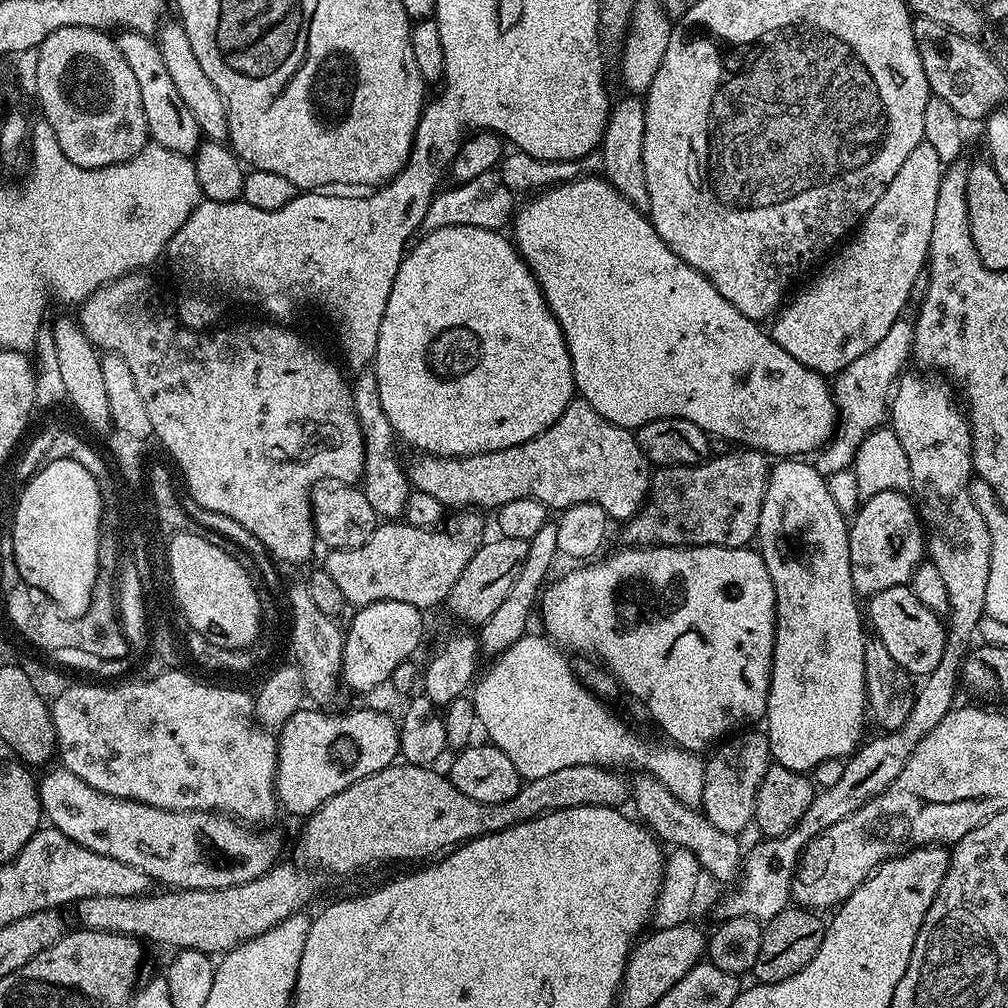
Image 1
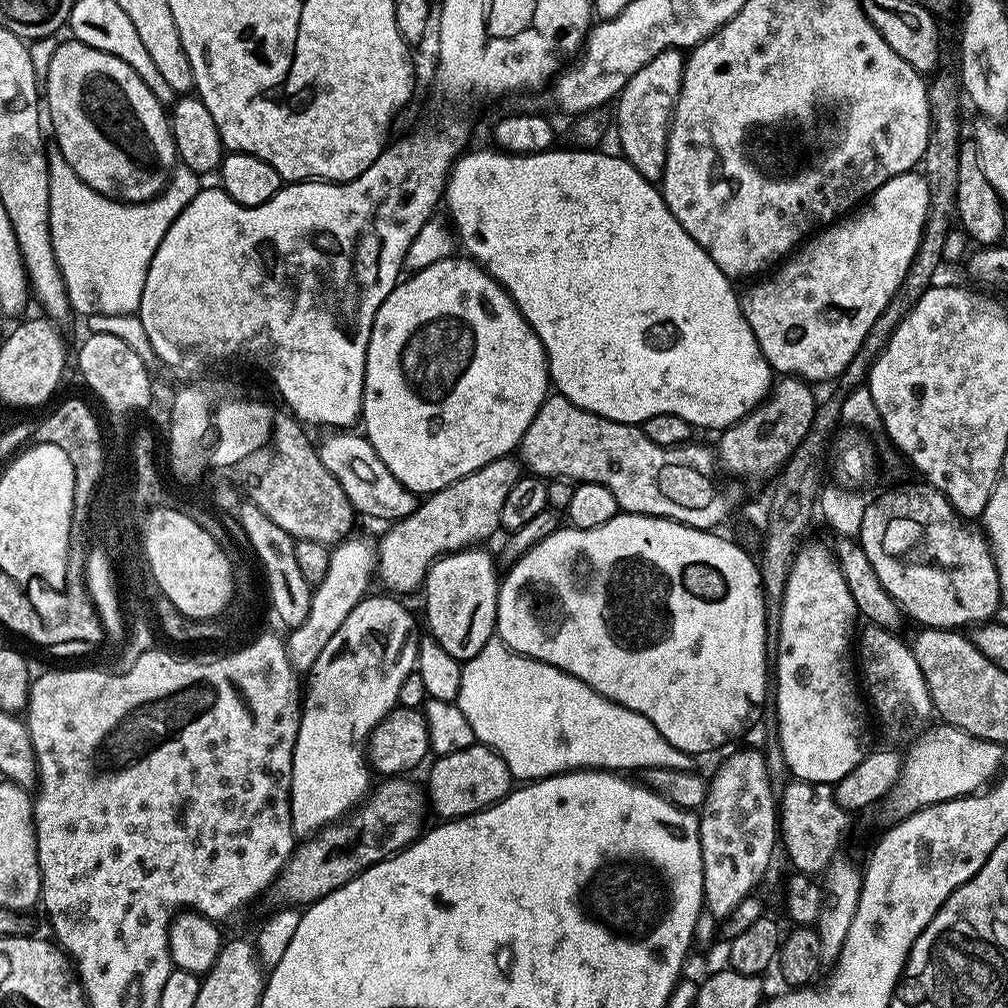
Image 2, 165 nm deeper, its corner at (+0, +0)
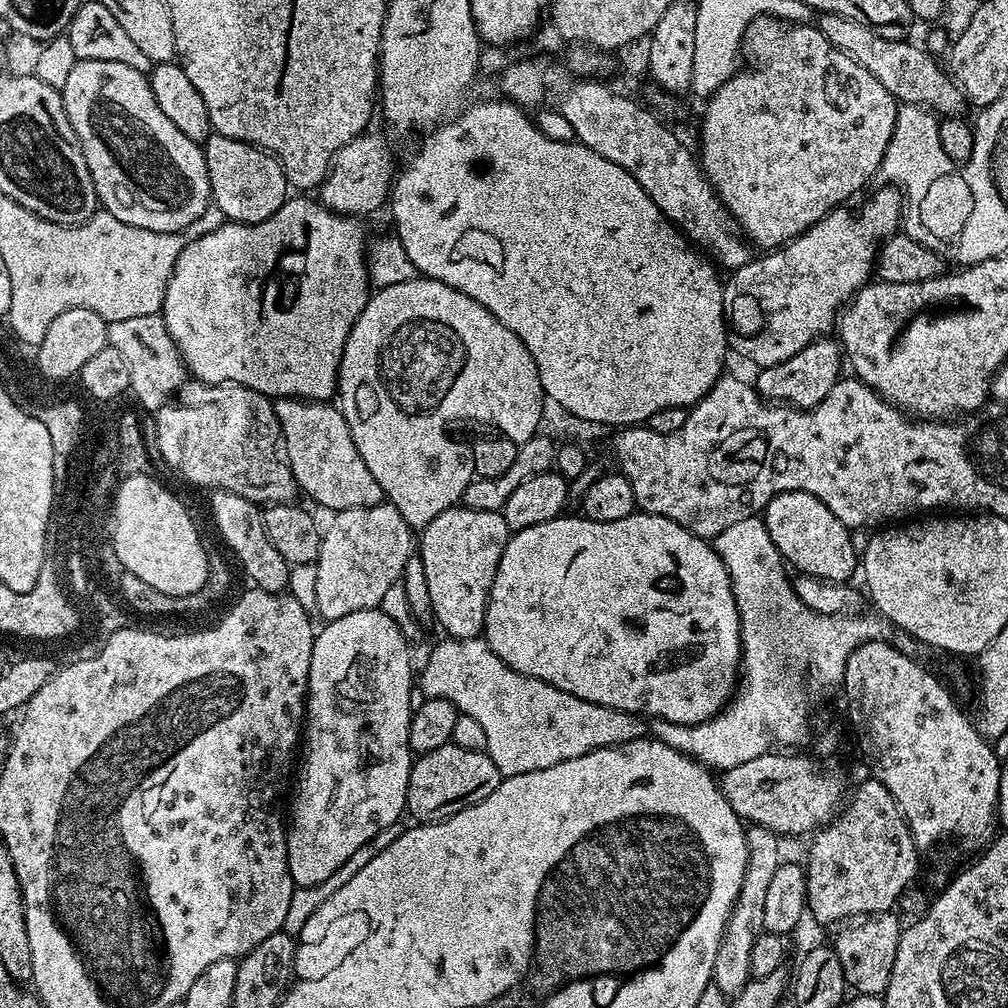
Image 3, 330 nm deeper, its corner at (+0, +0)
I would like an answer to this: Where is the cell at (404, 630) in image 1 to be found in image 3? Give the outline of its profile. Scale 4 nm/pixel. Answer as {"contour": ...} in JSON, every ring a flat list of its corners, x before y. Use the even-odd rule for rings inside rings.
{"contour":[[379,607,358,610,354,614,346,614,346,618,327,621,324,629,315,633,316,641,310,654,310,670,308,671,308,695,306,697,306,719,302,725,302,755,298,760,298,771,294,776,294,787,290,792,290,819,286,824,288,834,288,865,292,882,296,888,318,886,318,882,326,882,334,870,338,870,370,838,374,838,391,824,397,823,406,812,408,803,408,783,410,770,414,763,414,753,408,739,410,738,410,722,412,711,409,705,409,695,414,685,414,668,412,672,412,656,408,653,409,637,396,624,394,618,388,617]]}

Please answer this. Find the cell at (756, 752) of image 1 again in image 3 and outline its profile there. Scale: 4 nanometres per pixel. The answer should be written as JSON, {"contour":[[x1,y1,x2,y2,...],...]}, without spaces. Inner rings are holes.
{"contour":[[759,826,749,827,747,833,748,865,742,878,742,890,738,890,738,898,724,927,724,937,718,946,718,958,714,958,712,971,713,983,727,998,737,996,748,985,749,980,753,979,750,956,753,953,754,942,757,942,760,934,764,932,762,910,766,910,766,894,770,881,774,878,774,870,778,870,781,863,776,833]]}

